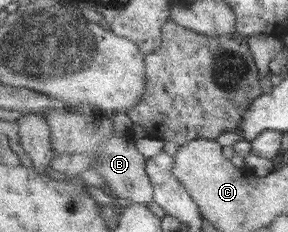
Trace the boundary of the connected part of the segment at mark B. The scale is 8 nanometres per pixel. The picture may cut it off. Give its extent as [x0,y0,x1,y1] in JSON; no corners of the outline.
[43,108,155,205]

